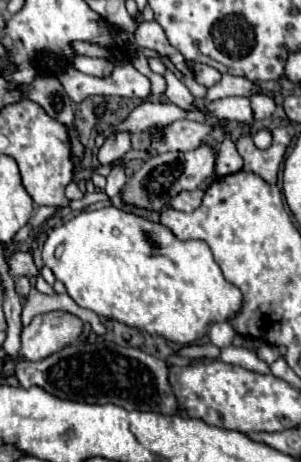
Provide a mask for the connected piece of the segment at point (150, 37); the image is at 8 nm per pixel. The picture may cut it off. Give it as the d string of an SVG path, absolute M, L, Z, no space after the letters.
M141 21L133 35L135 35L135 43L139 47L149 47L149 49L159 51L161 55L167 55L175 63L177 69L181 69L185 75L191 77L191 73L187 71L187 65L185 65L185 57L169 45L169 41L157 21Z

